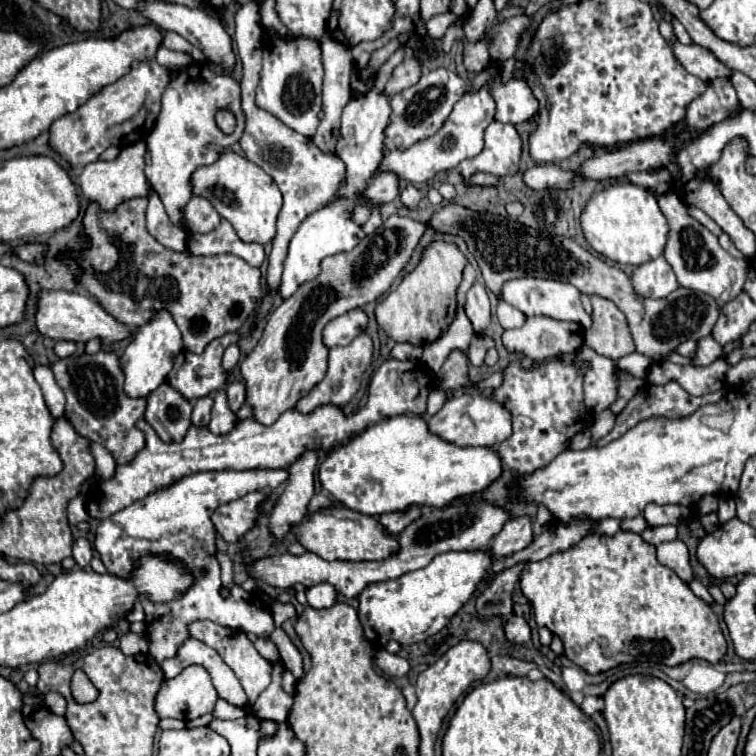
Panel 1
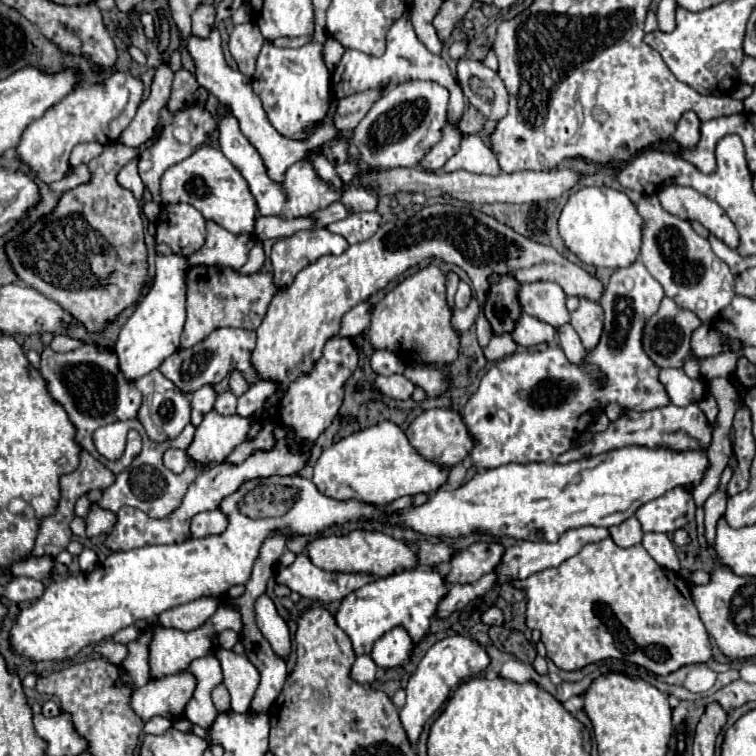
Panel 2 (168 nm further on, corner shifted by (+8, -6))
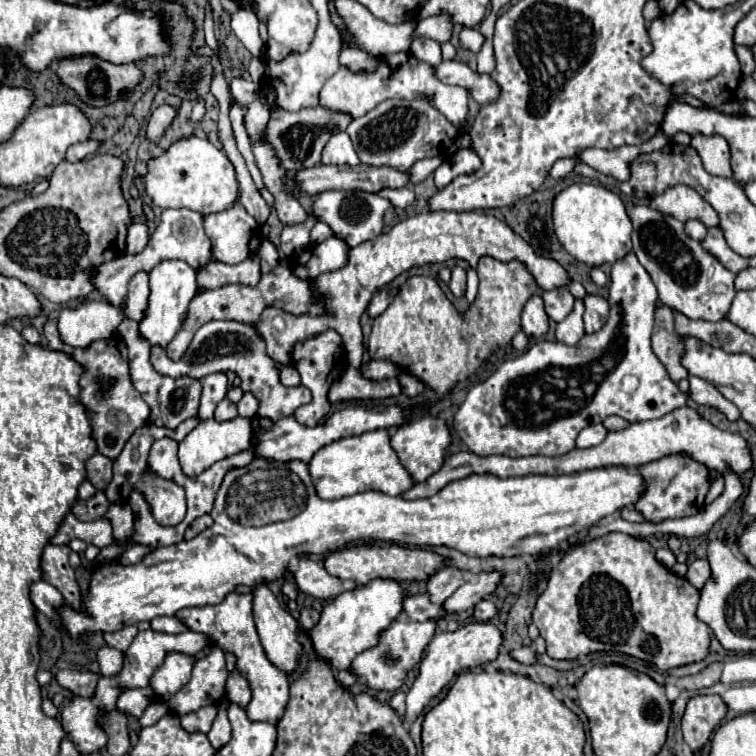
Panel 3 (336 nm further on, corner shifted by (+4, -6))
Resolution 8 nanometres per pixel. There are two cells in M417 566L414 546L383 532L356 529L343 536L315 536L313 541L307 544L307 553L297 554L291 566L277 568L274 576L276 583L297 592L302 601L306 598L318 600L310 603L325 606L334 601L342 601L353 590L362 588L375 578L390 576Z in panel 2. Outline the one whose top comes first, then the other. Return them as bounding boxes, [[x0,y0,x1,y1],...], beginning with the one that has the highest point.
[[307,529,418,578],[274,553,375,606]]

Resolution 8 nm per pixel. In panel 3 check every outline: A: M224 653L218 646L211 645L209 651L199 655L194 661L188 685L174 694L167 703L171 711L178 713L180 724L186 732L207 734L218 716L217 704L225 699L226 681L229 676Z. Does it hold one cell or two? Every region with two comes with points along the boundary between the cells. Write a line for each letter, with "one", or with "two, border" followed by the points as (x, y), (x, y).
A: two, border (216, 705), (213, 703), (203, 705), (190, 713), (179, 715)

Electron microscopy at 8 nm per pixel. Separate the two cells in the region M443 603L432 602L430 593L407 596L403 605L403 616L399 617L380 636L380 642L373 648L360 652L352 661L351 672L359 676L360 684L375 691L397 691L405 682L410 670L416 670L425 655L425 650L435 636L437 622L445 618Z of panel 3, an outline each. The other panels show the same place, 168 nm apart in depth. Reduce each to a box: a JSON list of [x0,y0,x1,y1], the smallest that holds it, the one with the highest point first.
[[403,593,446,622],[351,616,437,691]]

